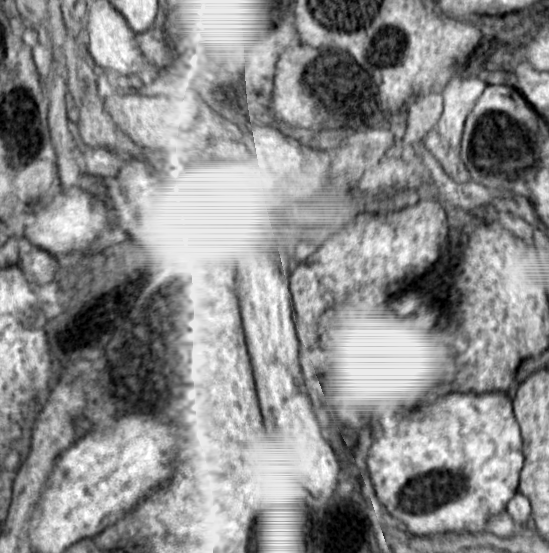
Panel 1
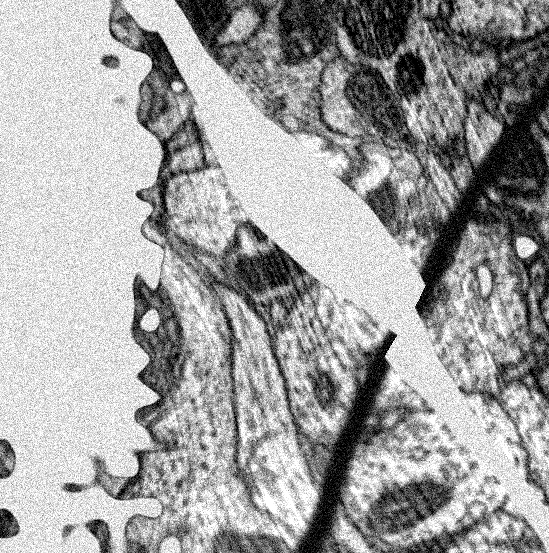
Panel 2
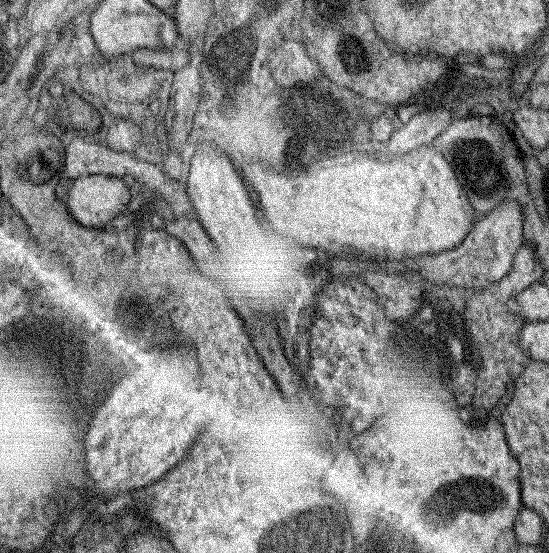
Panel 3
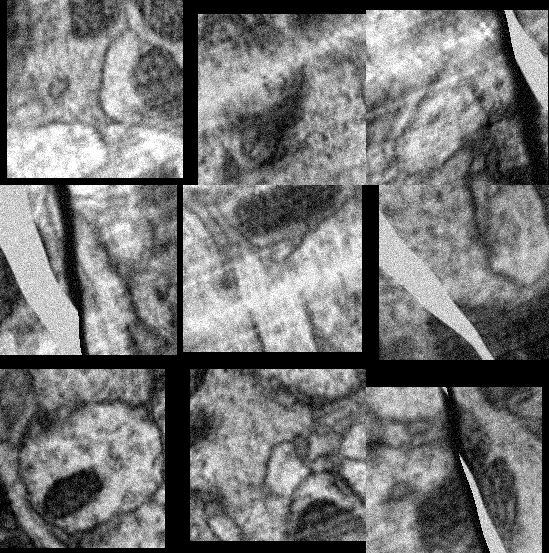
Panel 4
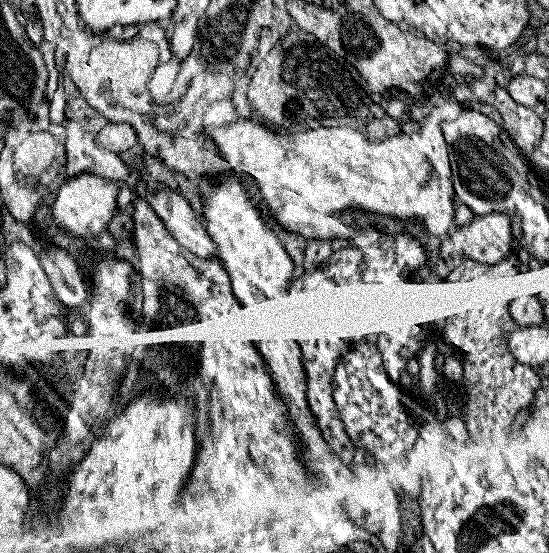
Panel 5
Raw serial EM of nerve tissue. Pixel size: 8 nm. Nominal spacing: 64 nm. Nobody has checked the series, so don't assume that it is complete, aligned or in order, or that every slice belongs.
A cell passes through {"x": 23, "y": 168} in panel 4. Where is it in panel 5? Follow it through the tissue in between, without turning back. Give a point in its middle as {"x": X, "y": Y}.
{"x": 317, "y": 173}

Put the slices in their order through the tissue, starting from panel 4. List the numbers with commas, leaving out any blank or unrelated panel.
4, 2, 1, 5, 3

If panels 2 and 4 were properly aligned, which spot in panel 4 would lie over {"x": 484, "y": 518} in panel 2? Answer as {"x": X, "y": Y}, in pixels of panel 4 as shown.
{"x": 135, "y": 510}

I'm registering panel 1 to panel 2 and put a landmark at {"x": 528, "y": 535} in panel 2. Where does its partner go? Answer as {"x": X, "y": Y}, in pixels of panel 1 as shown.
{"x": 529, "y": 534}

